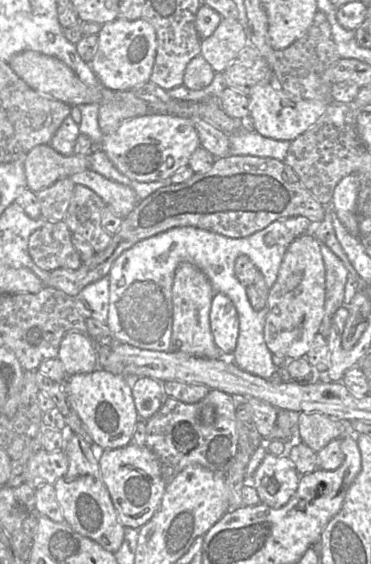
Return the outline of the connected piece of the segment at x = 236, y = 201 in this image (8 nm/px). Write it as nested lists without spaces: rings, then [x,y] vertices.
[[[227,155],[216,158],[212,168],[205,173],[194,173],[185,182],[170,184],[139,201],[135,208],[123,219],[119,230],[112,235],[111,242],[90,260],[81,263],[78,269],[56,269],[49,272],[45,287],[52,287],[75,297],[82,289],[108,275],[115,260],[139,241],[161,232],[183,226],[191,226],[218,233],[229,238],[245,238],[263,230],[272,222],[293,216],[303,216],[312,223],[320,223],[326,215],[326,206],[319,203],[301,184],[291,167],[283,162],[256,156]]]

